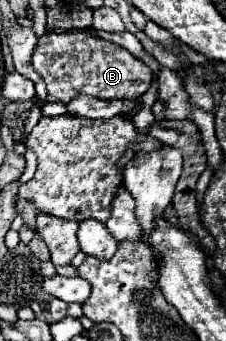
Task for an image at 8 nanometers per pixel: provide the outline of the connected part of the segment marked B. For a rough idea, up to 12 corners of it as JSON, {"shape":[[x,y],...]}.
{"shape":[[87,30],[43,34],[47,102],[143,96],[151,68]]}

